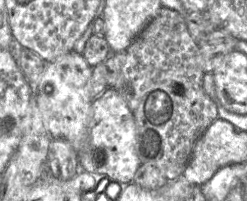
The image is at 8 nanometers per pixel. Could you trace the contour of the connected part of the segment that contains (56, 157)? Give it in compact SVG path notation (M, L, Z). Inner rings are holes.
M61 138L52 139L47 160L52 176L62 181L72 179L80 170L78 153L69 142Z

